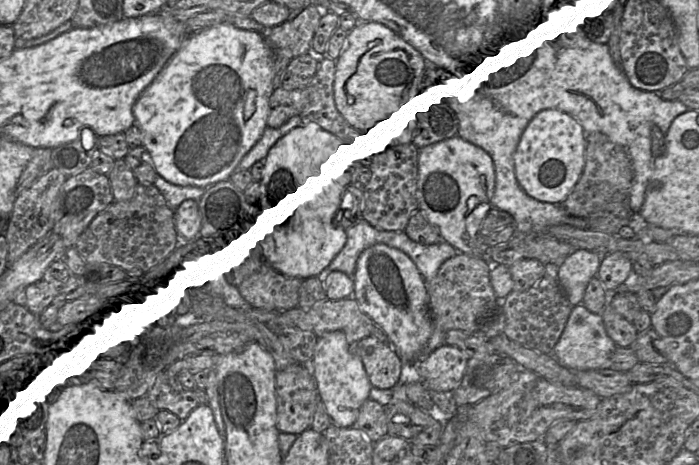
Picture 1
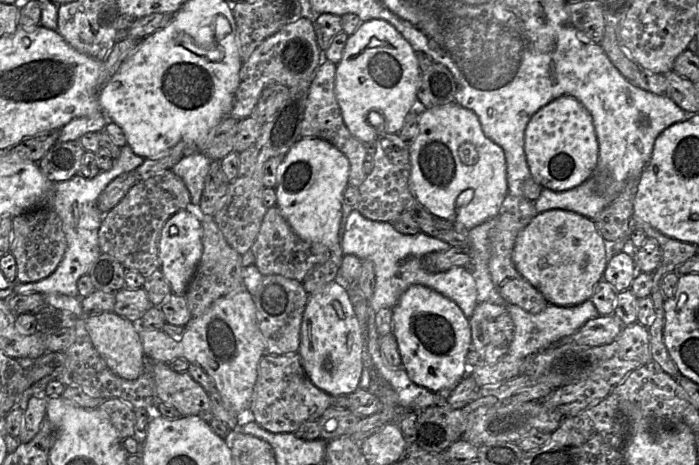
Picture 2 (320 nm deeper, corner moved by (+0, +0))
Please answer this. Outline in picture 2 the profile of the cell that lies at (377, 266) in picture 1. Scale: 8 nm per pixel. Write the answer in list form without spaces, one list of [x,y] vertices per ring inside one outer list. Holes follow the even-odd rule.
[[[424,285],[410,286],[393,308],[392,333],[398,344],[402,367],[416,385],[435,393],[446,393],[466,376],[466,357],[472,345],[469,318],[448,297]]]

